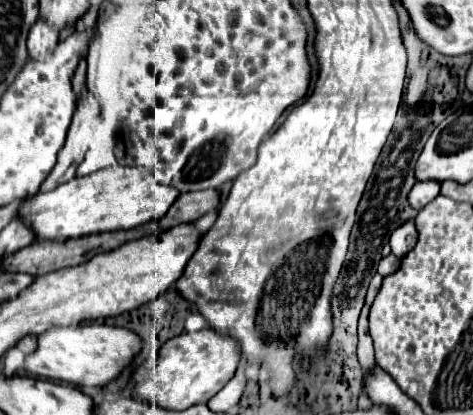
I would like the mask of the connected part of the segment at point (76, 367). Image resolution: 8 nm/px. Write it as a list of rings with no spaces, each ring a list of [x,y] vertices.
[[[81,323],[75,327],[53,327],[45,335],[39,335],[37,351],[25,357],[25,371],[33,373],[37,377],[65,381],[65,383],[79,385],[79,387],[103,387],[109,381],[117,379],[123,373],[123,369],[133,363],[141,351],[141,347],[143,347],[141,337],[123,327],[111,327],[111,325],[105,327],[105,325],[97,325],[97,323]]]

